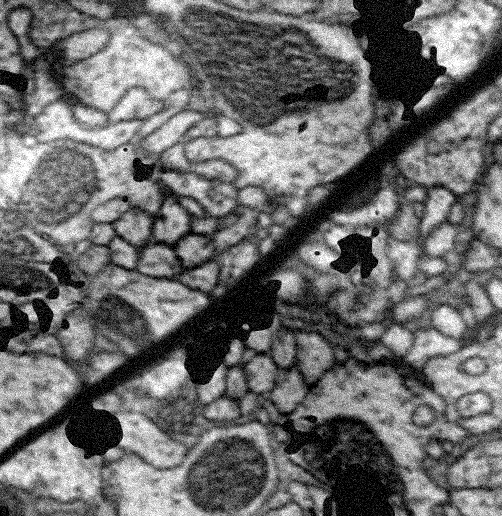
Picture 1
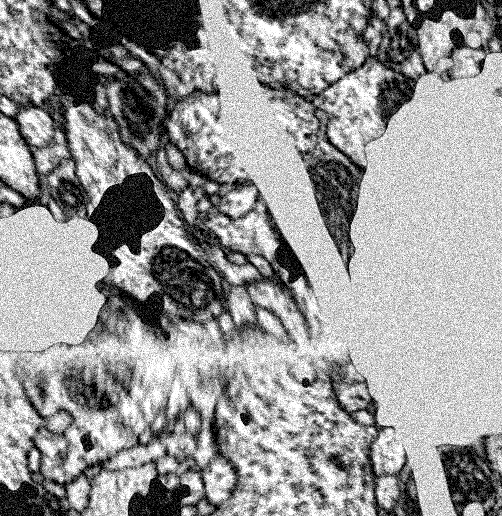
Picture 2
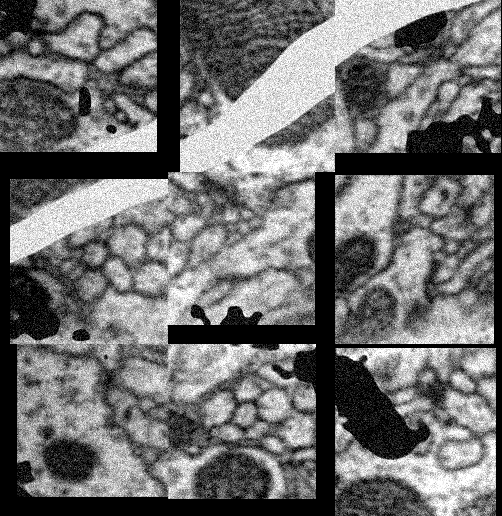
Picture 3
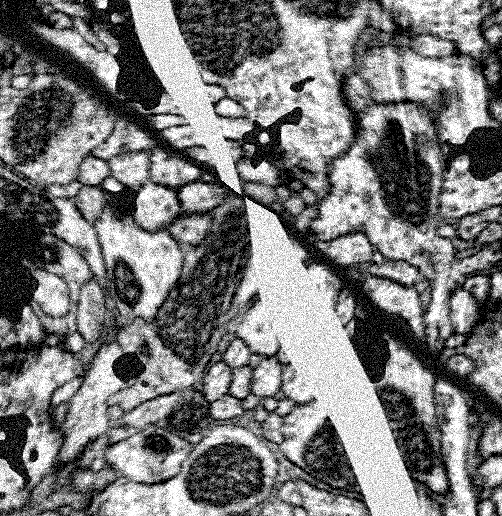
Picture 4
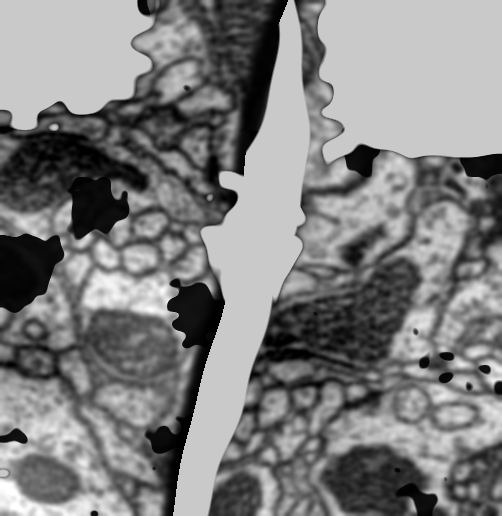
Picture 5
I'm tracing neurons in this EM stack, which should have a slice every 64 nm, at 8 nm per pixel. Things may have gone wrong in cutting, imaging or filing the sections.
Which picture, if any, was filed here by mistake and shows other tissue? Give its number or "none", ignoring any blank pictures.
2

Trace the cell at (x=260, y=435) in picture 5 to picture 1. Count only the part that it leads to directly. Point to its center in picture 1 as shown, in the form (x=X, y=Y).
(x=248, y=404)

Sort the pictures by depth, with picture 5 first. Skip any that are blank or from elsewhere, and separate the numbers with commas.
5, 3, 1, 4

